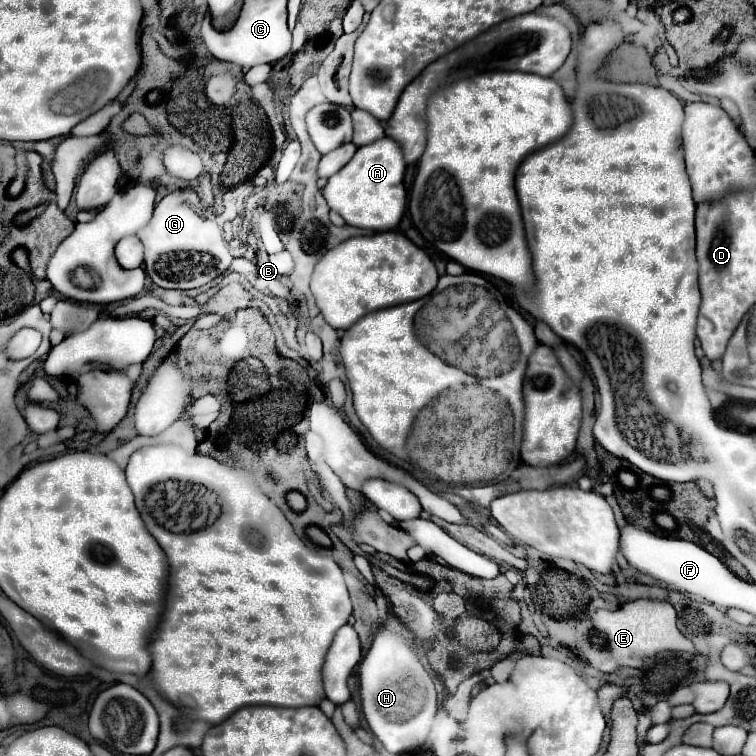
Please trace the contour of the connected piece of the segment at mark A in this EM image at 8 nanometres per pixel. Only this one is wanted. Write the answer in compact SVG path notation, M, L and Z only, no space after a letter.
M383 137L359 147L351 161L327 181L321 193L331 211L339 213L347 225L373 231L389 231L397 227L405 211L403 173L405 161L401 147L395 145L395 141L391 141L389 137Z

